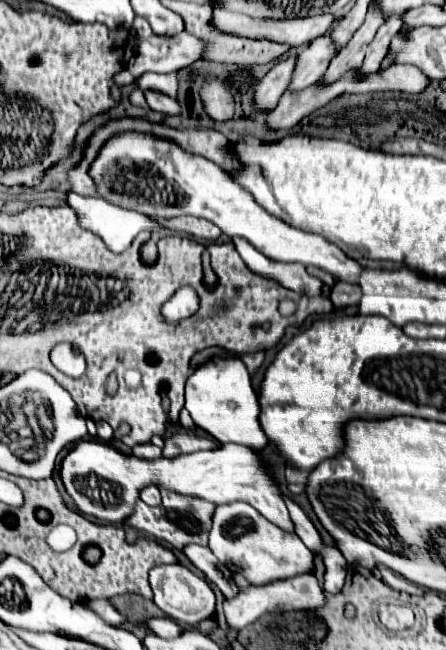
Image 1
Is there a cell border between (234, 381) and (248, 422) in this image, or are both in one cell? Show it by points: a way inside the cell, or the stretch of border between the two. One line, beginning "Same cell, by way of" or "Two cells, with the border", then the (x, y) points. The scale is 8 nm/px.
Same cell, by way of (246, 417)

